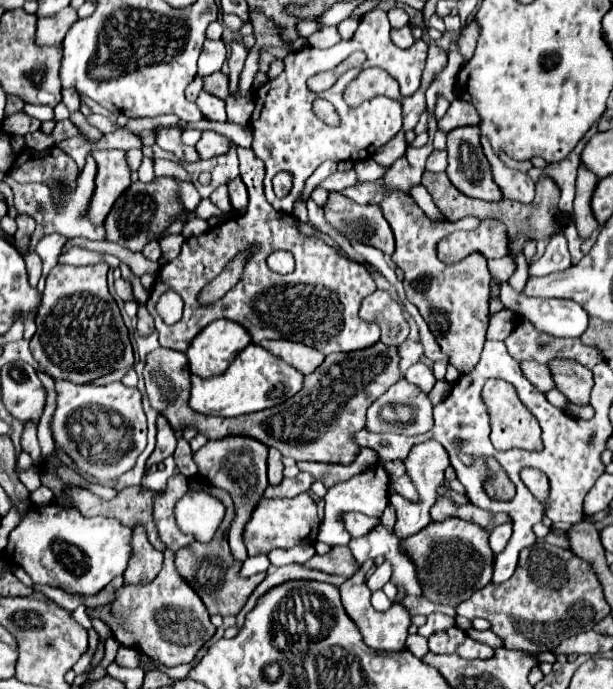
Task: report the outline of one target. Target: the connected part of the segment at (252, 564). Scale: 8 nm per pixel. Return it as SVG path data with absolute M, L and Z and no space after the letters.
M264 554L260 556L248 556L244 562L242 562L242 570L240 570L240 576L242 578L248 578L252 574L258 574L258 572L266 572L266 568L270 566L268 558Z

